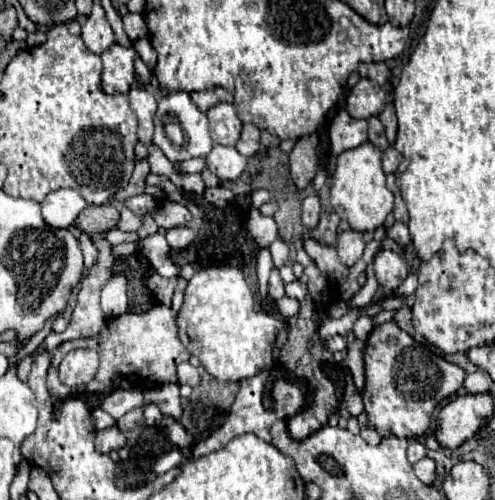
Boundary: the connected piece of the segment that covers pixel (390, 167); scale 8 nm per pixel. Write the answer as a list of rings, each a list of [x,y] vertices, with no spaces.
[[[390,145],[390,147],[384,151],[384,155],[382,155],[382,169],[384,169],[384,173],[386,173],[386,175],[388,175],[388,173],[396,173],[400,161],[402,161],[400,153]]]

